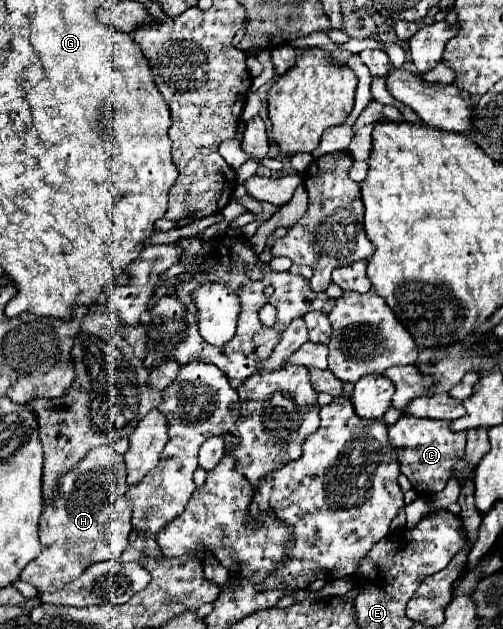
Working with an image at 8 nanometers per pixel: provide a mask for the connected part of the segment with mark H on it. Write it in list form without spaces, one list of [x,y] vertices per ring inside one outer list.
[[[111,446],[93,448],[71,470],[59,478],[59,492],[55,502],[47,506],[39,520],[41,554],[29,562],[21,580],[29,582],[43,592],[57,592],[71,580],[79,578],[85,568],[101,560],[115,560],[127,548],[127,536],[131,532],[131,504],[125,498],[125,460]]]

